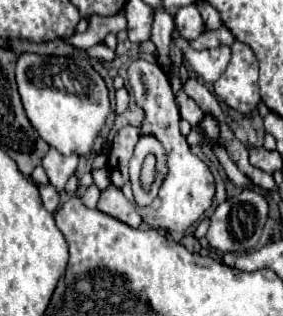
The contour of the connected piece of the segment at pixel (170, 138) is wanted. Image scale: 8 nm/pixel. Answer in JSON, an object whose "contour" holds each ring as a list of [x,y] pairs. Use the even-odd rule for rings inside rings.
{"contour":[[[137,59],[129,65],[127,75],[129,75],[127,87],[133,93],[137,105],[145,111],[145,117],[143,117],[139,131],[143,135],[153,135],[155,139],[159,139],[159,143],[165,147],[167,167],[169,167],[155,201],[149,207],[139,207],[137,211],[141,215],[141,219],[153,229],[187,231],[195,221],[199,221],[203,217],[205,209],[209,209],[209,205],[213,201],[213,195],[215,195],[213,175],[211,175],[209,167],[197,155],[193,155],[189,151],[189,145],[179,131],[179,121],[181,121],[179,107],[177,107],[173,89],[169,85],[169,79],[163,73],[163,69],[157,63]],[[143,73],[149,73],[147,75],[151,79],[149,83],[143,83],[143,79],[141,79]]]}

